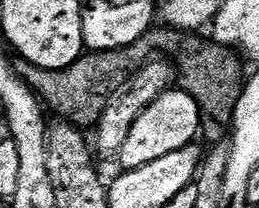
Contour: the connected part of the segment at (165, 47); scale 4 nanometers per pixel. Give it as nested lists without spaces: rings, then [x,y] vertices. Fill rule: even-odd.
[[[168,26],[154,27],[144,32],[135,42],[122,48],[106,52],[86,51],[71,66],[63,70],[43,70],[24,62],[16,65],[18,76],[33,89],[46,109],[54,112],[54,117],[74,126],[96,125],[104,108],[122,87],[129,84],[146,61],[154,59],[155,54],[164,54],[175,59],[175,68],[179,73],[179,88],[195,98],[201,111],[201,128],[204,135],[214,136],[214,141],[222,141],[227,129],[232,125],[236,104],[239,102],[243,87],[241,78],[242,57],[236,51],[212,38],[204,40],[201,34],[182,34],[178,29]]]

